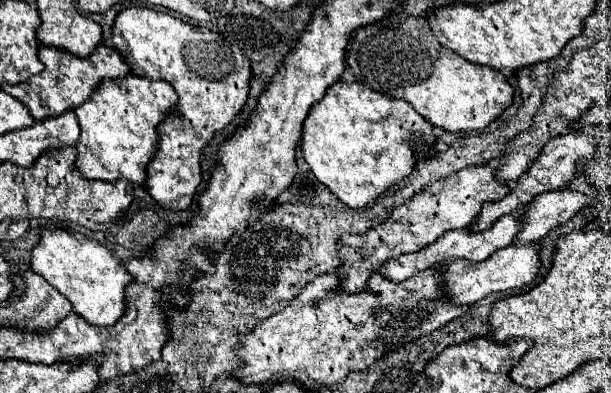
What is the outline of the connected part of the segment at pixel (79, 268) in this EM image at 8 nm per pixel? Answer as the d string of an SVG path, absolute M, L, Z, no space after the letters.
M66 230L44 232L40 244L32 250L32 270L60 290L72 302L74 312L94 326L112 326L126 312L126 288L134 276L112 250L94 238L74 236Z

